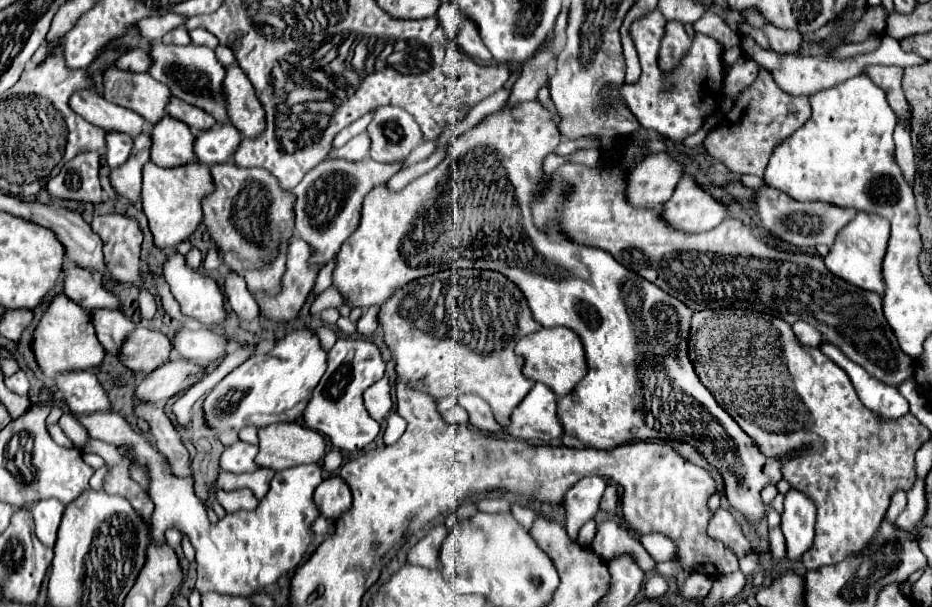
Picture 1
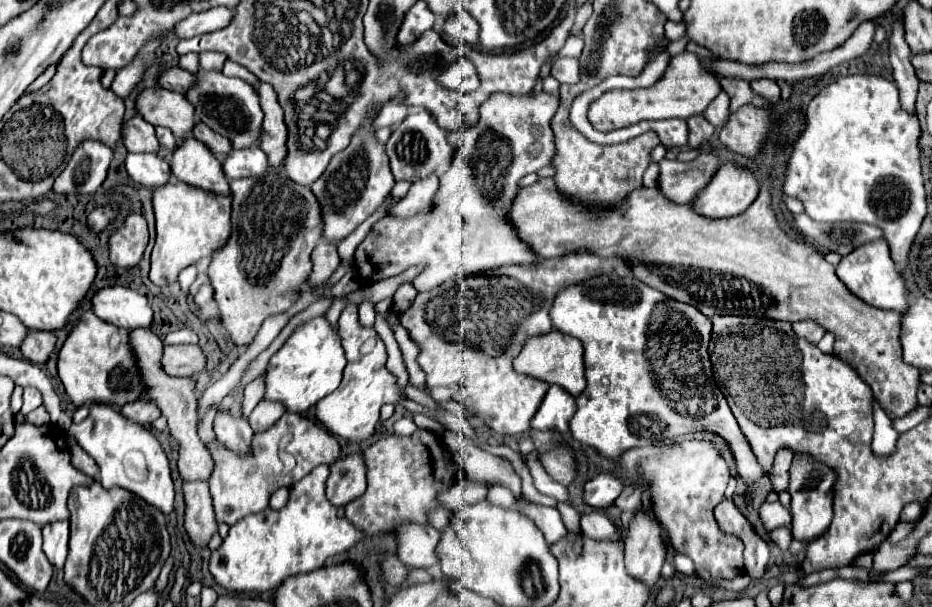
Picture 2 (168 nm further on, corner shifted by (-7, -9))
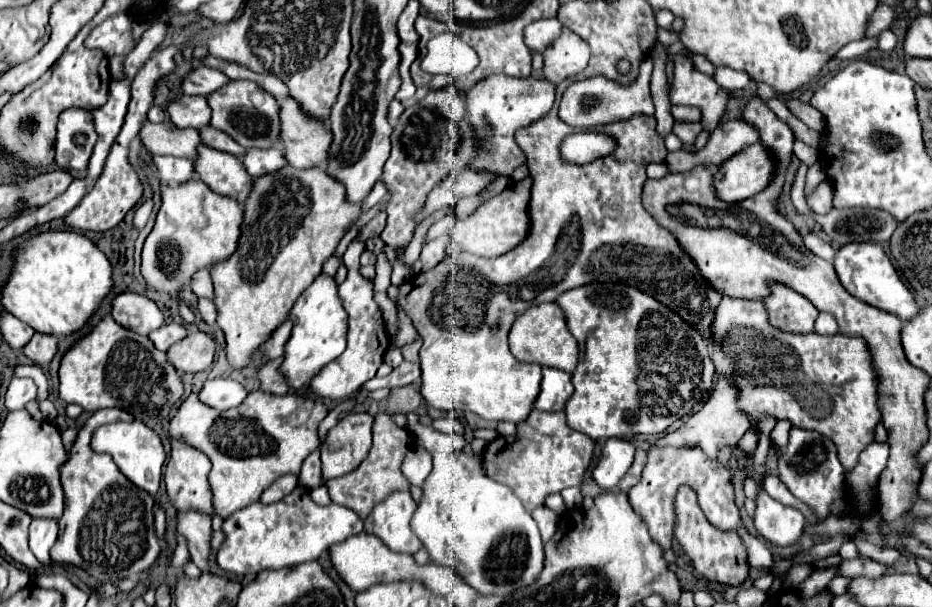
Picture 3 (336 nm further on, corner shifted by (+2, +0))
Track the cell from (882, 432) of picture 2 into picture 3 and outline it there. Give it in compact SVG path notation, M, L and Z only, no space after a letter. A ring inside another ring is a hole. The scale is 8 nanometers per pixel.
M871 441L859 457L859 465L847 475L847 483L851 485L851 489L863 491L871 487L877 481L879 473L885 469L887 459L889 459L889 443Z

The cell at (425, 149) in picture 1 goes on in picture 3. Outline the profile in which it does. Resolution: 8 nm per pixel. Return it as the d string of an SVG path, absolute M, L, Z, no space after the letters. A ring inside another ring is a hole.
M357 235L349 243L349 247L343 255L343 263L349 267L349 275L339 285L339 297L341 297L343 307L349 315L349 319L347 319L347 349L335 361L331 361L331 365L327 369L323 369L323 373L319 373L319 377L315 377L315 381L311 381L313 393L323 399L345 401L345 399L353 397L369 379L375 377L377 369L383 363L383 355L379 355L377 349L385 341L387 333L385 333L385 327L381 327L381 311L379 311L377 303L373 301L373 283L359 275L359 257L363 251L365 251L365 241L359 239L359 235Z

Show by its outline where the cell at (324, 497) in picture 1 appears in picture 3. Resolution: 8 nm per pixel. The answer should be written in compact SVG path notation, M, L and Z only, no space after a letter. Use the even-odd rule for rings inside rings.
M353 413L343 417L321 445L321 477L323 483L351 473L367 457L371 449L373 417Z

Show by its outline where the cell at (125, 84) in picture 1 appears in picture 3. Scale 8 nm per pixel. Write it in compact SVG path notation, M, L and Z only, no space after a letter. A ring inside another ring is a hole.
M179 95L167 105L165 111L169 113L169 119L175 127L199 129L203 125L209 125L211 119L211 109L205 97L199 95Z

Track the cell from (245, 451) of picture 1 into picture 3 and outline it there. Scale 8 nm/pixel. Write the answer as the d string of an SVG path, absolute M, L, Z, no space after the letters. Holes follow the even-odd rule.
M213 379L213 381L205 381L203 389L199 391L199 399L201 403L225 411L231 407L239 407L247 397L247 391L243 389L243 385L239 385L237 381L231 379Z

